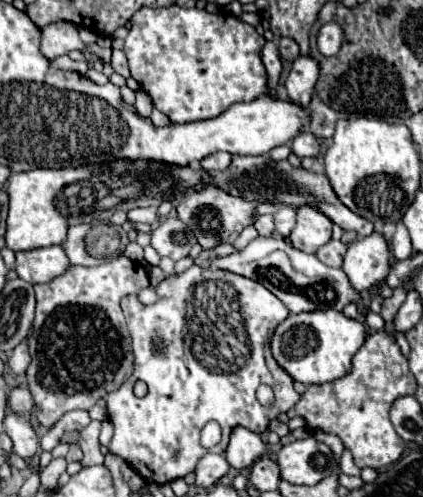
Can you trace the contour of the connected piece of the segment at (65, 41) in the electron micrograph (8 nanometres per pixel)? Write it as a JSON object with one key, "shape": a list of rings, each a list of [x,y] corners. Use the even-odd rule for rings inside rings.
{"shape":[[[59,21],[51,23],[41,29],[41,53],[47,59],[55,59],[59,55],[67,55],[69,51],[89,52],[95,54],[103,62],[109,62],[112,56],[112,48],[102,48],[97,43],[86,45],[79,39],[79,27],[75,23]]]}

